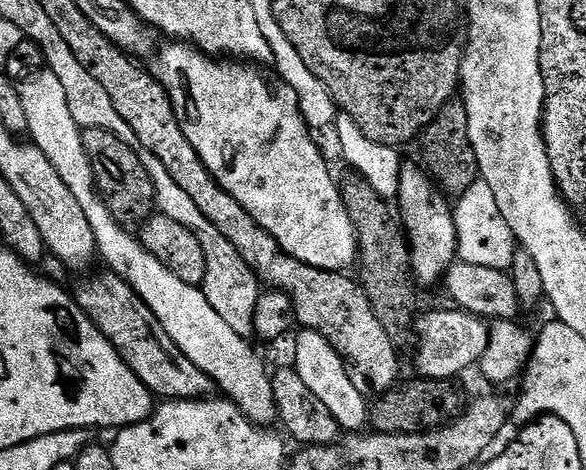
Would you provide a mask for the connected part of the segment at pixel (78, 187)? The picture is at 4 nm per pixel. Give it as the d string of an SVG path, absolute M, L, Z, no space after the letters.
M42 70L36 76L28 78L24 84L18 85L21 106L25 106L25 118L29 118L26 135L30 143L40 148L53 162L53 170L61 174L61 182L69 186L73 198L81 205L85 218L89 218L89 226L93 226L93 238L98 255L108 264L110 271L120 276L157 314L157 322L165 326L165 334L173 338L173 342L205 374L209 374L216 389L226 399L232 400L243 411L252 424L260 426L274 425L277 420L272 373L267 372L263 360L251 349L251 340L237 334L209 306L209 298L205 298L202 287L181 282L177 274L168 265L162 264L153 254L145 250L140 239L130 236L128 229L107 209L107 203L95 187L93 166L85 154L83 134L77 122L73 122L73 114L69 114L69 102L65 98L65 89L57 79L57 74Z

